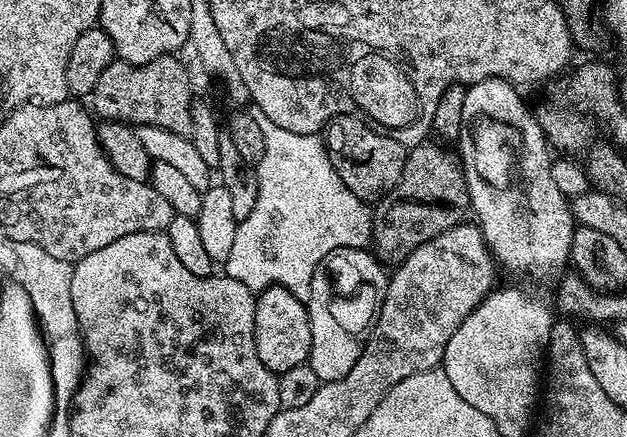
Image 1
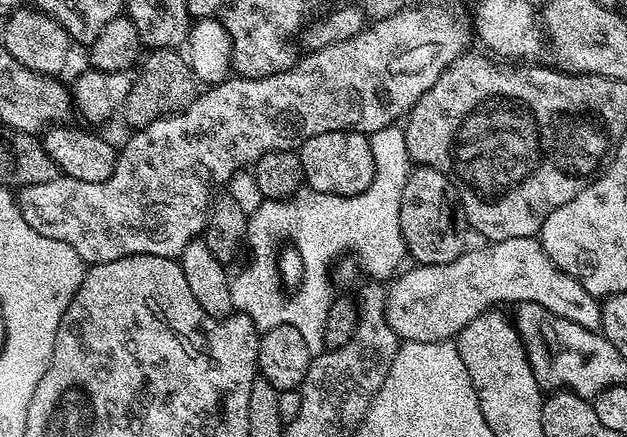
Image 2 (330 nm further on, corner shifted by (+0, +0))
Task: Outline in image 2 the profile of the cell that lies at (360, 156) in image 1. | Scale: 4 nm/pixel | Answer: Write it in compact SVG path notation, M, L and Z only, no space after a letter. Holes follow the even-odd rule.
M363 132L314 134L298 149L304 184L327 196L357 196L376 183L376 153L371 139Z

